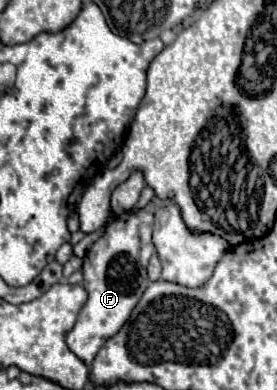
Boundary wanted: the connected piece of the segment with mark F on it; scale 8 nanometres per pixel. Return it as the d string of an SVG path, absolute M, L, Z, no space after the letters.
M150 202L138 212L116 216L116 220L106 228L106 234L92 244L84 258L82 286L88 292L88 300L80 310L74 328L66 334L66 344L86 366L92 364L102 344L124 326L148 286L146 264L154 254L154 246L150 240L154 210L156 206Z

